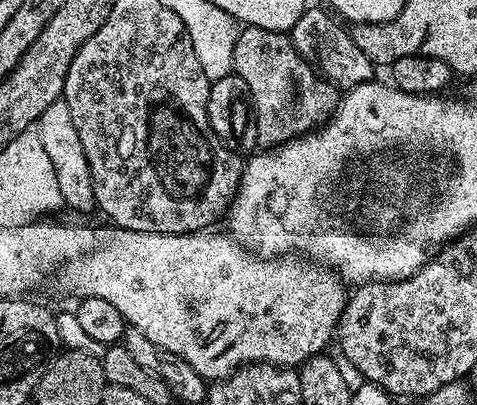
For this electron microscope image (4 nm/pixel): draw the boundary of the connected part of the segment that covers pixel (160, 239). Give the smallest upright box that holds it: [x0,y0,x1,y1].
[58,229,348,382]

